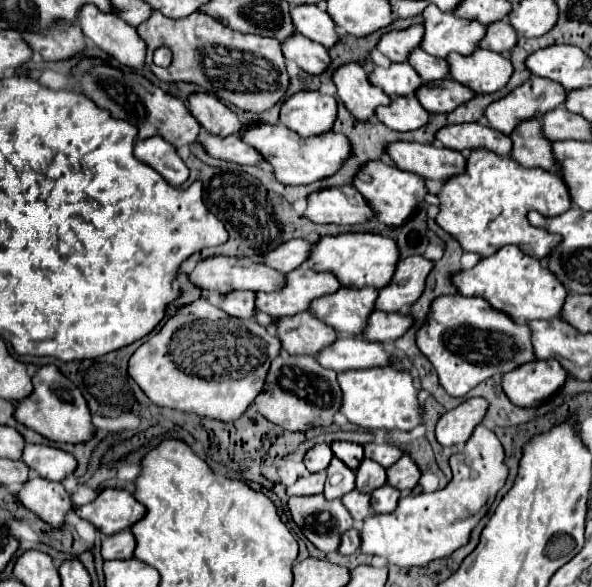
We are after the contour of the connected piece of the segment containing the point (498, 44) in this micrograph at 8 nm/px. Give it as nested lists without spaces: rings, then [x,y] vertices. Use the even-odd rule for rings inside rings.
[[[495,21],[495,23],[487,25],[487,33],[479,41],[479,47],[497,51],[497,53],[505,53],[505,51],[513,49],[515,43],[517,43],[515,29],[507,21]]]

